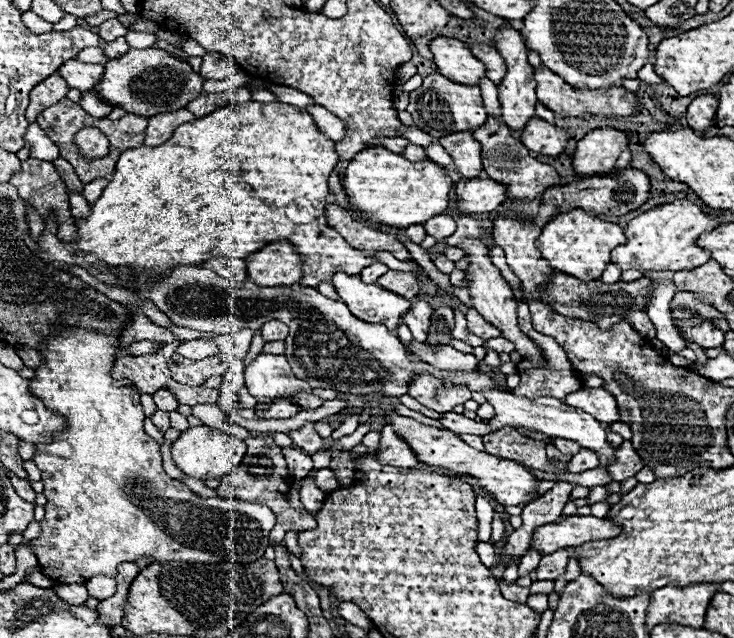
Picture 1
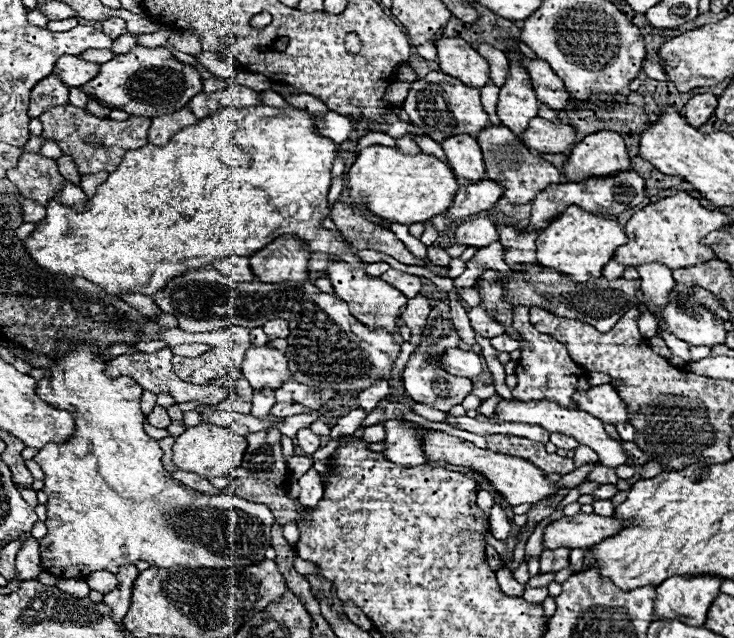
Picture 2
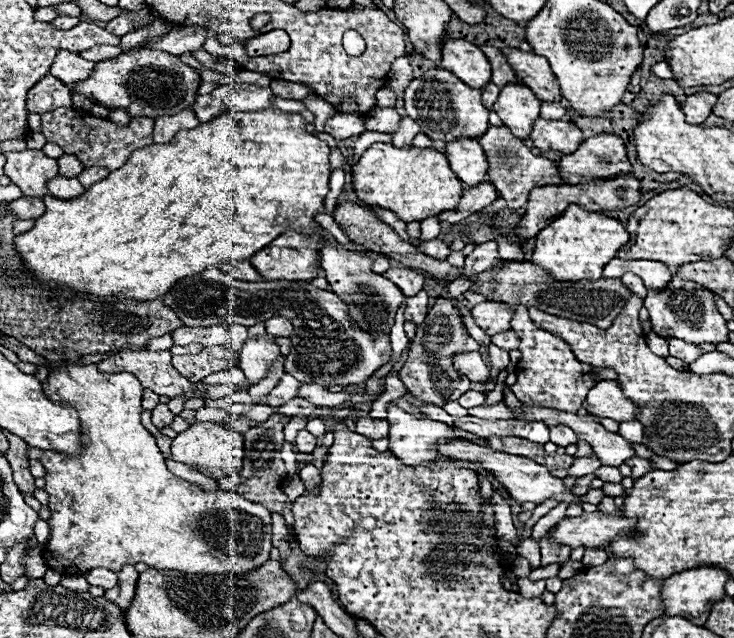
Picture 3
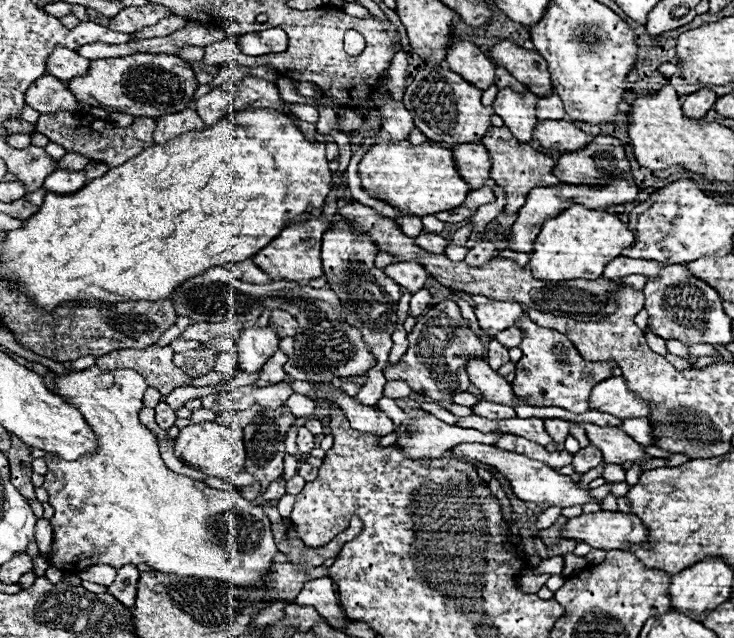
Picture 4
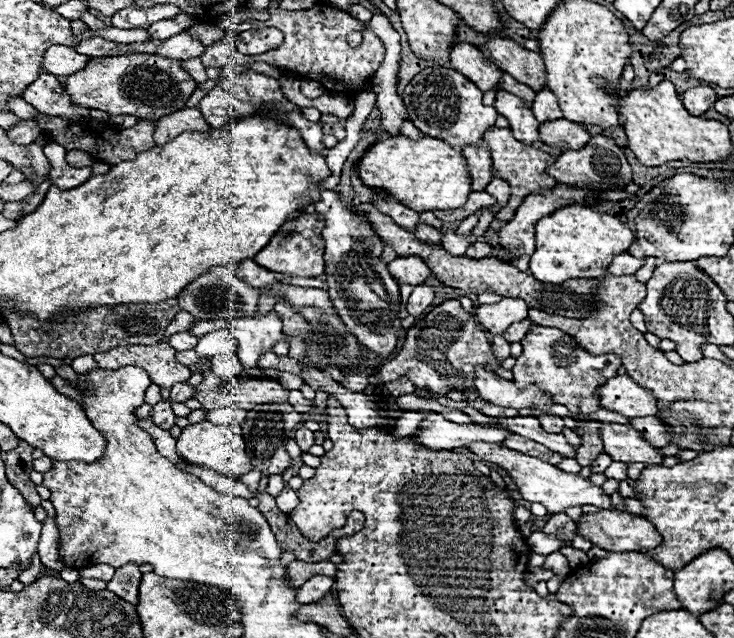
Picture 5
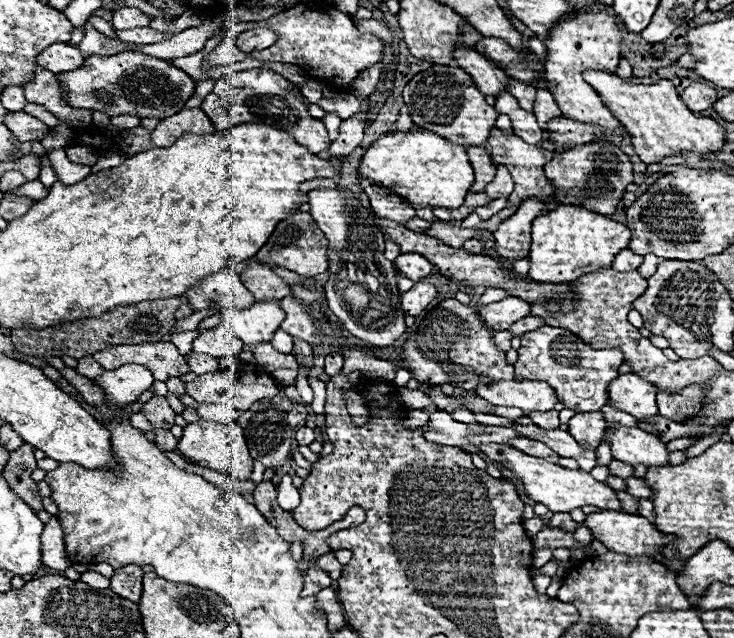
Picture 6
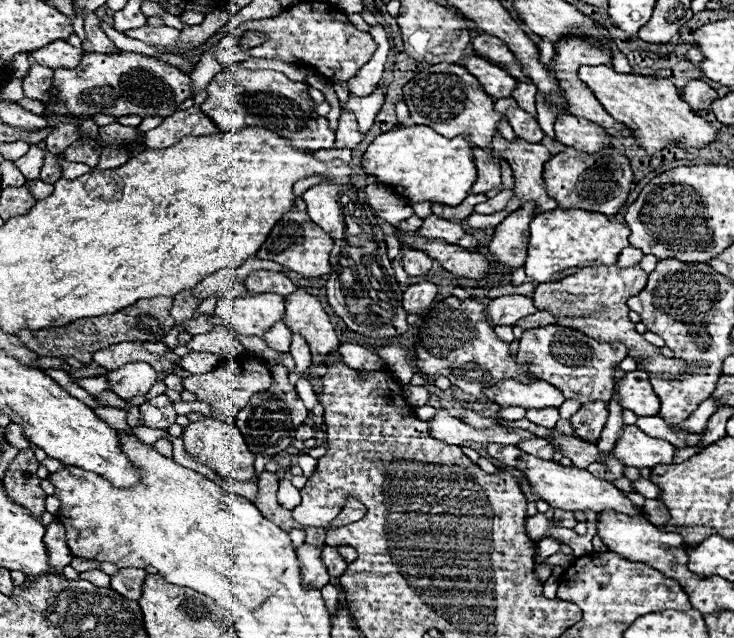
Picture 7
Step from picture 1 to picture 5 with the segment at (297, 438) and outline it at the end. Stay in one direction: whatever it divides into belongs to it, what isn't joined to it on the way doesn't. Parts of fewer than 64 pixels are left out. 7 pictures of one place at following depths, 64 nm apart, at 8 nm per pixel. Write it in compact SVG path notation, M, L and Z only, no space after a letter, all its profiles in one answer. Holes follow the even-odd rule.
M298 430L296 432L296 442L302 448L302 452L306 452L314 444L314 432L312 430Z

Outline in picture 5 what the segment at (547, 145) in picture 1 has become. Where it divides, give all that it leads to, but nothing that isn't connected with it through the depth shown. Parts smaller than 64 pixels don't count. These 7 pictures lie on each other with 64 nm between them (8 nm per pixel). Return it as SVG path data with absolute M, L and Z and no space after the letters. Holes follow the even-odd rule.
M564 118L544 122L538 132L544 144L554 148L566 148L566 150L576 150L576 148L580 150L592 138L592 134L582 124Z

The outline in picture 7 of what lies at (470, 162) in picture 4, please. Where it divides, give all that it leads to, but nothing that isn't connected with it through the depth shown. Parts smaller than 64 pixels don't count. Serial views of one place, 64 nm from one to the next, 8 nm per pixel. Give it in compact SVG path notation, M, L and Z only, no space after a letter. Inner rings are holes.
M476 148L474 158L476 158L476 168L478 168L478 178L470 192L486 194L488 190L498 188L500 186L500 160L482 148Z

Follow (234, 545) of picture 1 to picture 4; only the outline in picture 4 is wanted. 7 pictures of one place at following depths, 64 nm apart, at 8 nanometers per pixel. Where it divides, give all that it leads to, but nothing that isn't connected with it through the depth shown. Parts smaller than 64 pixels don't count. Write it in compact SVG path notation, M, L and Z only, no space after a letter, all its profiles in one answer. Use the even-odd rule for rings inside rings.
M92 366L80 372L70 370L68 376L56 378L54 390L82 410L92 430L100 434L100 450L80 462L60 462L60 458L46 454L50 472L44 476L44 488L54 508L54 518L50 520L54 526L54 554L50 556L50 564L72 574L94 564L108 564L118 570L124 564L144 562L162 574L222 580L246 590L264 588L264 578L270 574L278 552L266 514L260 506L252 506L250 500L236 492L208 488L204 482L194 482L166 468L158 452L156 436L138 420L146 388L144 376L133 369L105 371Z

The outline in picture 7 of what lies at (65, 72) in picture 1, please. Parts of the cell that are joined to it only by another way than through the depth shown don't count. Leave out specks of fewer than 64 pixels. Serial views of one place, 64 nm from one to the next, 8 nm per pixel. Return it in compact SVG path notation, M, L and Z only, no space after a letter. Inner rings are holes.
M54 40L38 50L30 52L30 58L48 68L76 68L80 62L80 48L70 46L66 40Z

